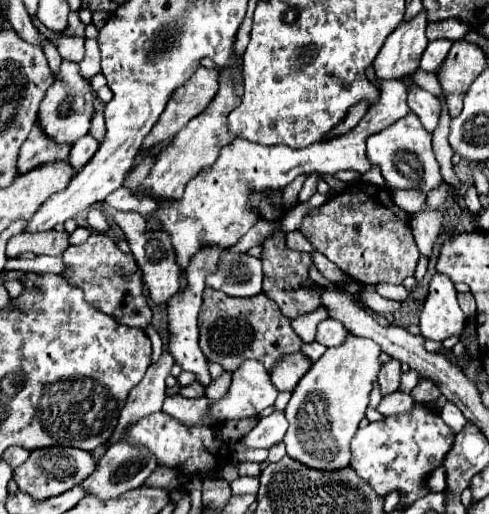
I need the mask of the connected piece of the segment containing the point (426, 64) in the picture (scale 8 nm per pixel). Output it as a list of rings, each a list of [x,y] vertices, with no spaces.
[[[437,39],[437,41],[431,41],[427,45],[427,49],[423,51],[423,57],[421,57],[421,69],[425,71],[431,71],[431,73],[437,73],[443,57],[447,57],[449,49],[451,49],[453,41],[449,39]]]

